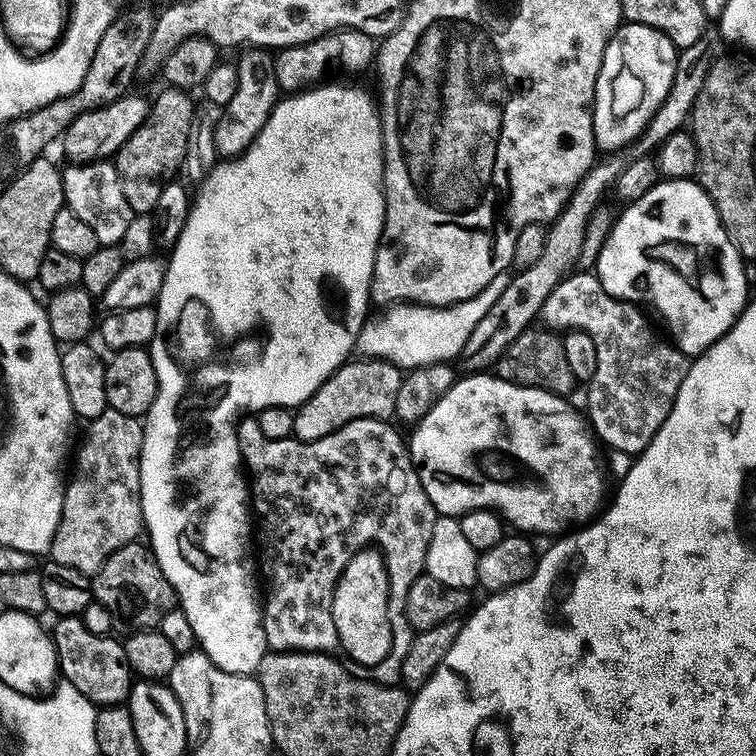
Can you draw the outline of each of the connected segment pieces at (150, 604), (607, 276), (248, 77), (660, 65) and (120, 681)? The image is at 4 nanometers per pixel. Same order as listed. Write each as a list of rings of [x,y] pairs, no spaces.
[[[133,542],[114,550],[91,581],[95,603],[106,606],[113,621],[127,630],[159,629],[162,618],[178,604],[176,589],[166,574],[162,574],[151,547],[144,542]]]
[[[661,179],[646,194],[642,194],[642,198],[638,198],[638,202],[627,205],[623,211],[624,213],[622,213],[621,216],[617,215],[615,217],[612,229],[608,232],[606,242],[602,246],[602,250],[596,259],[594,274],[600,279],[604,289],[606,289],[614,298],[629,300],[630,303],[637,306],[649,304],[649,306],[664,319],[664,324],[668,327],[669,332],[667,332],[667,335],[670,337],[671,343],[675,344],[680,353],[689,358],[701,356],[703,352],[707,352],[710,346],[714,346],[716,340],[723,338],[727,332],[734,327],[736,319],[739,318],[740,313],[744,311],[746,305],[749,303],[748,276],[744,273],[744,267],[746,267],[744,257],[738,254],[734,242],[730,242],[730,238],[726,234],[726,230],[718,218],[718,210],[714,210],[714,202],[710,202],[706,190],[702,190],[702,186],[696,183],[695,179]]]
[[[249,47],[240,54],[240,60],[238,59],[236,64],[238,90],[234,90],[234,98],[230,98],[230,102],[223,104],[223,112],[213,131],[216,155],[220,158],[235,158],[242,155],[254,142],[262,126],[266,126],[277,100],[282,96],[272,69],[273,53],[262,48]]]
[[[624,22],[616,29],[616,33],[606,46],[606,54],[602,58],[602,70],[598,70],[596,97],[592,103],[594,138],[605,153],[626,146],[634,138],[638,138],[638,134],[644,132],[650,118],[654,118],[658,106],[662,106],[666,94],[670,94],[670,82],[674,82],[677,55],[678,49],[672,45],[670,38],[666,38],[666,34],[650,26]]]
[[[61,616],[55,622],[57,623],[56,625],[51,625],[50,635],[56,647],[56,662],[59,675],[67,683],[72,684],[74,690],[78,690],[78,694],[85,696],[92,704],[97,706],[123,705],[131,694],[134,683],[134,673],[130,662],[127,661],[123,643],[119,639],[116,641],[117,637],[115,635],[103,636],[86,630],[84,621],[80,616]]]

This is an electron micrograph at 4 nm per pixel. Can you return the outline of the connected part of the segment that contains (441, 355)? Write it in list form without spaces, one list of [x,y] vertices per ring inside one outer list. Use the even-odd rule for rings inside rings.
[[[504,273],[488,283],[474,298],[454,303],[449,307],[432,308],[424,305],[395,305],[378,320],[371,319],[356,339],[355,351],[361,357],[386,360],[403,371],[418,366],[449,363],[457,359],[465,348],[474,328],[486,311],[498,302],[498,297],[509,285],[511,275]]]

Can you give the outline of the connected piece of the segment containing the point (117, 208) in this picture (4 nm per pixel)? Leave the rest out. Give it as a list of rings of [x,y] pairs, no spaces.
[[[92,160],[89,164],[72,162],[63,169],[64,202],[66,207],[86,222],[100,246],[119,245],[122,234],[130,227],[134,215],[126,194],[122,194],[122,182],[115,163],[108,160]]]

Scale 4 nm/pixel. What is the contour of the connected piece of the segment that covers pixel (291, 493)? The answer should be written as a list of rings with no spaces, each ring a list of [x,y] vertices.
[[[244,418],[237,423],[236,426],[236,439],[238,441],[238,456],[242,461],[243,467],[246,469],[247,475],[251,477],[250,480],[250,504],[254,509],[255,519],[258,521],[258,548],[260,544],[260,548],[264,551],[264,564],[262,560],[262,576],[264,572],[264,576],[268,579],[268,596],[266,592],[266,599],[262,604],[262,611],[264,613],[264,637],[266,638],[266,642],[268,643],[269,649],[273,652],[327,652],[329,654],[335,653],[338,648],[337,634],[335,630],[334,618],[332,617],[332,599],[335,596],[335,588],[336,584],[340,580],[340,576],[343,574],[343,571],[346,570],[347,564],[350,562],[352,558],[354,558],[356,552],[360,552],[364,549],[367,549],[369,546],[375,546],[380,555],[384,557],[384,568],[388,572],[389,576],[389,624],[390,630],[393,631],[393,644],[390,646],[390,652],[387,654],[386,658],[382,659],[382,662],[378,662],[377,665],[374,665],[370,668],[370,676],[371,679],[377,680],[380,684],[394,684],[399,685],[401,683],[400,671],[402,670],[402,664],[406,662],[406,654],[410,651],[410,642],[412,641],[412,637],[414,635],[414,629],[410,626],[410,622],[406,618],[406,594],[410,594],[410,586],[414,586],[414,582],[419,576],[425,575],[424,571],[424,563],[426,562],[426,550],[430,546],[430,537],[434,535],[434,522],[436,521],[436,517],[438,515],[436,507],[432,505],[430,502],[430,498],[426,494],[426,490],[420,485],[420,474],[415,464],[412,463],[412,456],[408,452],[408,446],[405,440],[405,437],[402,435],[399,436],[398,433],[395,432],[394,429],[391,428],[391,423],[388,420],[375,420],[374,418],[362,418],[361,420],[355,420],[354,422],[350,422],[346,426],[342,426],[337,430],[334,434],[326,434],[326,438],[318,438],[317,440],[311,442],[305,442],[303,440],[298,440],[295,438],[289,438],[287,440],[268,440],[262,434],[262,430],[258,430],[258,422],[254,418]]]

